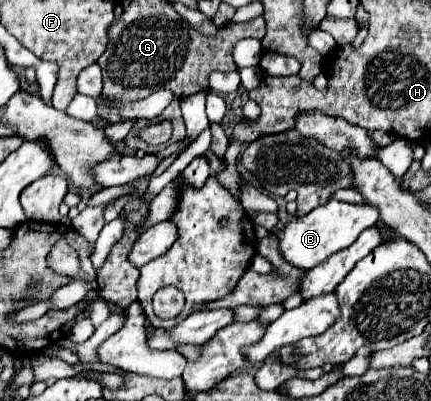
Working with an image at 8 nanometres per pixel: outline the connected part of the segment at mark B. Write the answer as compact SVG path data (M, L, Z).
M330 199L326 205L316 207L304 217L298 217L290 221L282 231L276 233L278 239L278 251L284 257L286 263L290 263L296 269L312 269L324 259L328 259L332 253L342 251L350 247L358 235L372 227L378 221L378 211L372 205L350 205L338 199Z

